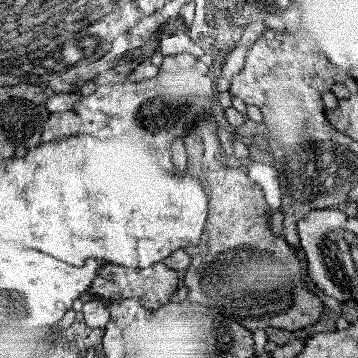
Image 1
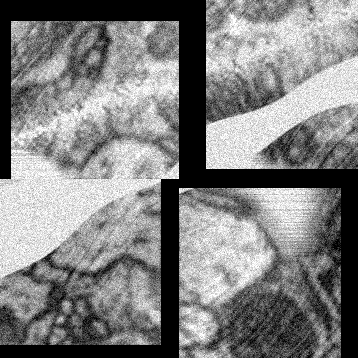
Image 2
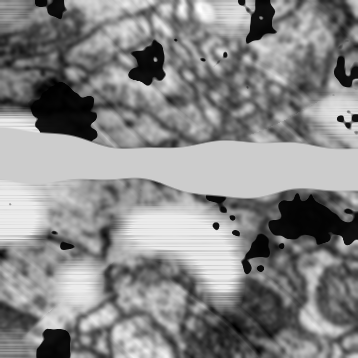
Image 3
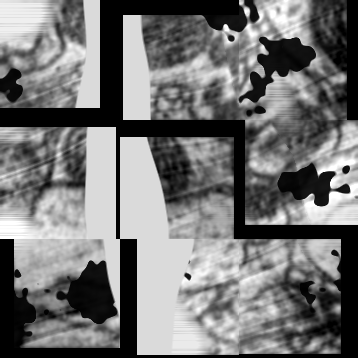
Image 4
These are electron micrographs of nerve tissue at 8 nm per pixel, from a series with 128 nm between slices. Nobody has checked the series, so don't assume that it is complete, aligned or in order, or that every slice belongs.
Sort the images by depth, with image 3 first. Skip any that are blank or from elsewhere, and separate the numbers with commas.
3, 1, 2, 4

